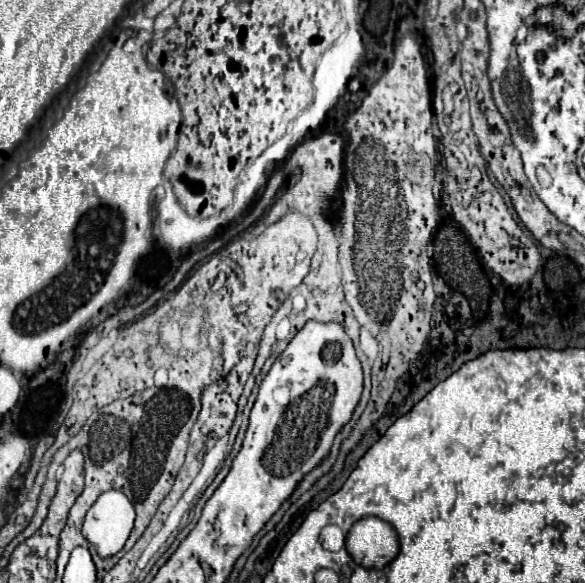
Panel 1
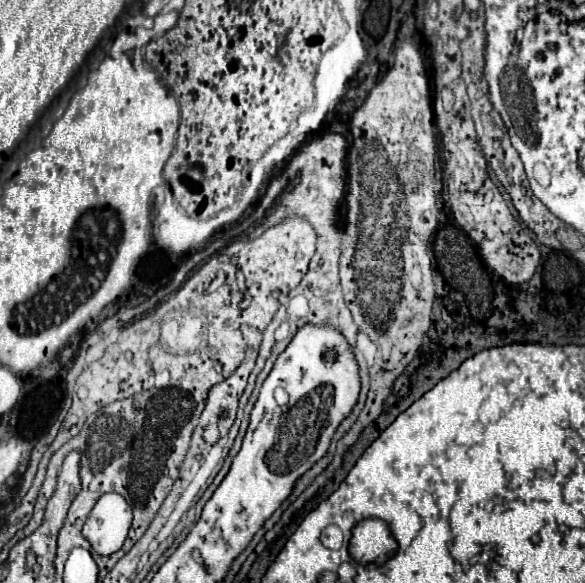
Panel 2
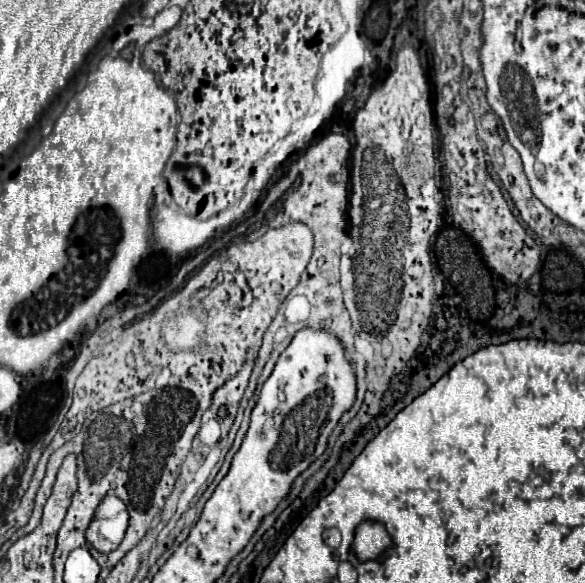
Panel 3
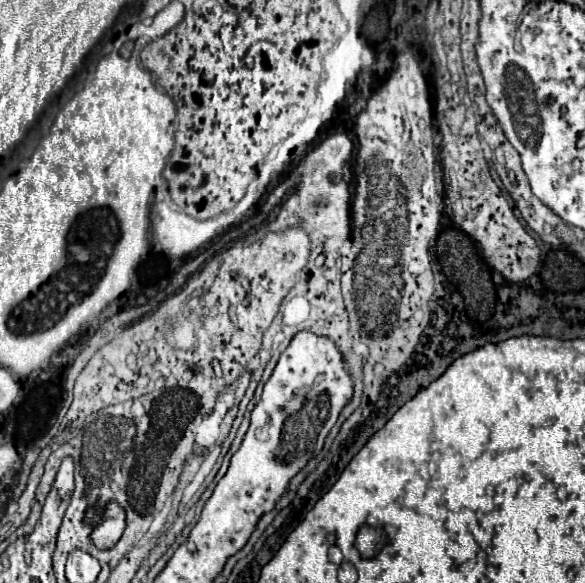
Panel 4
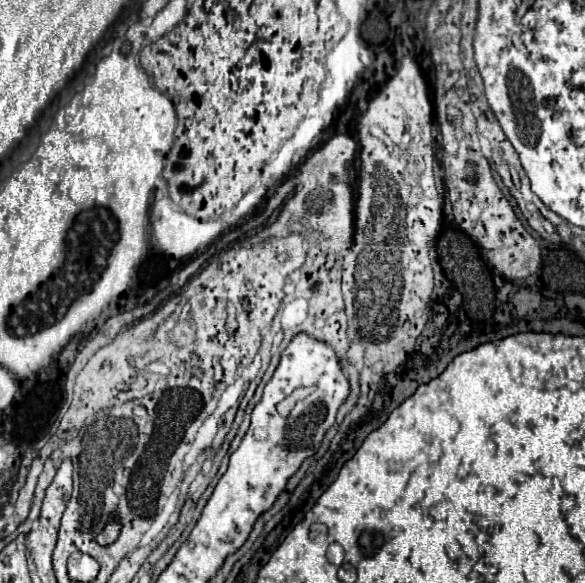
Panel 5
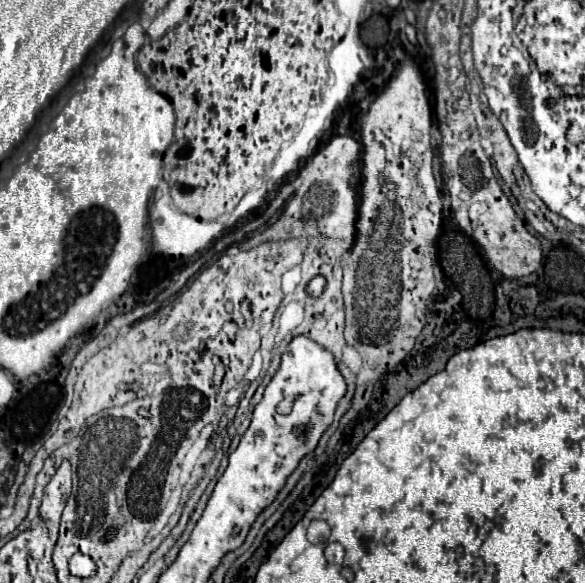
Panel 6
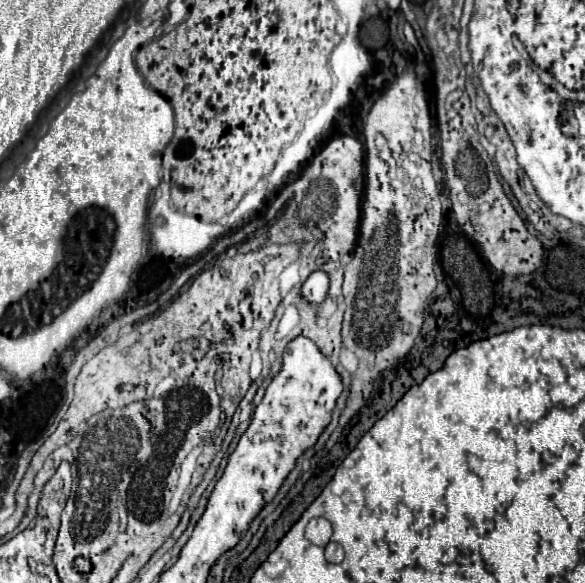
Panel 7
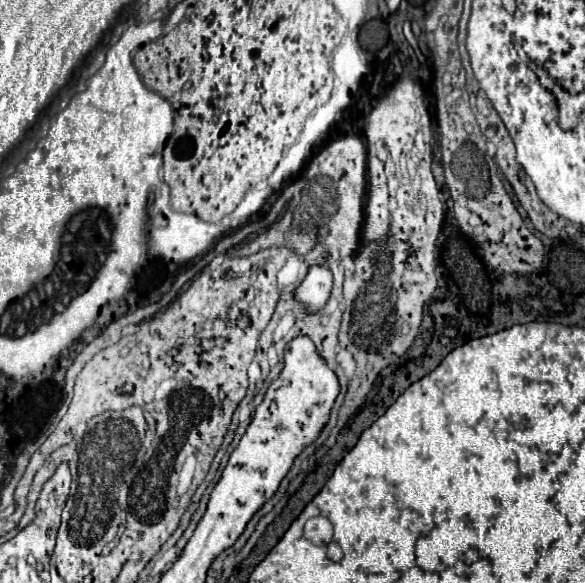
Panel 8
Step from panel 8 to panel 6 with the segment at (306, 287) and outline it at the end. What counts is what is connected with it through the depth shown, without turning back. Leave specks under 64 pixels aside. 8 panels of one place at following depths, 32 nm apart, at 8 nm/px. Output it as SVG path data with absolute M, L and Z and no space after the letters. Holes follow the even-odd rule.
M318 274L318 276L314 276L306 287L307 293L315 298L320 297L326 284L325 280L326 278L324 278L324 276L320 276L320 274Z

